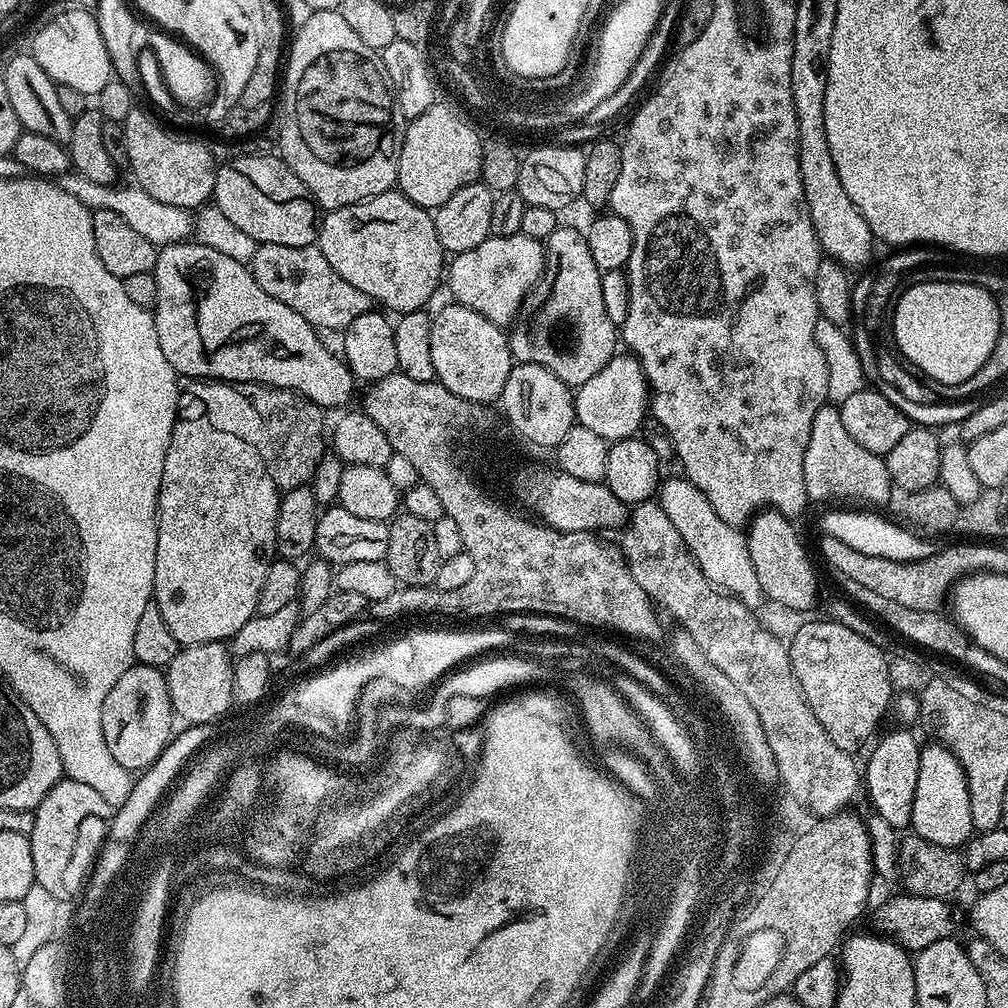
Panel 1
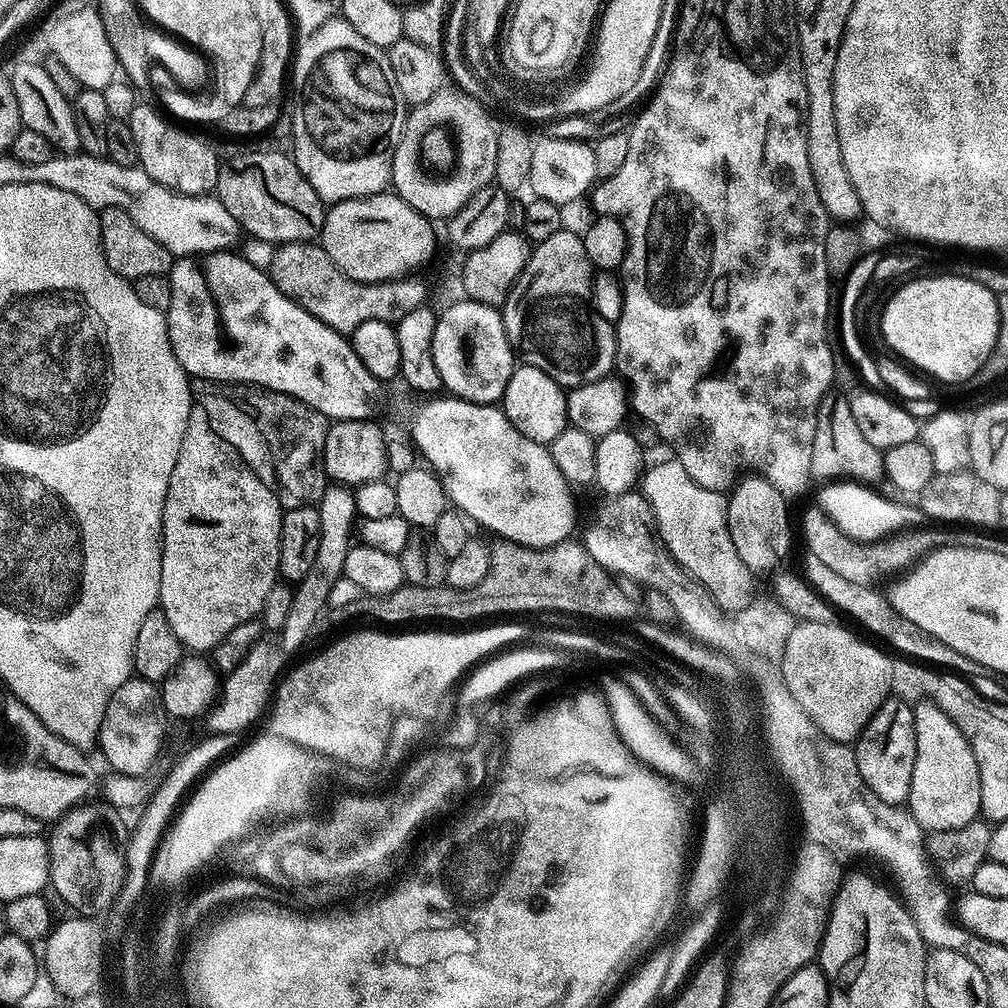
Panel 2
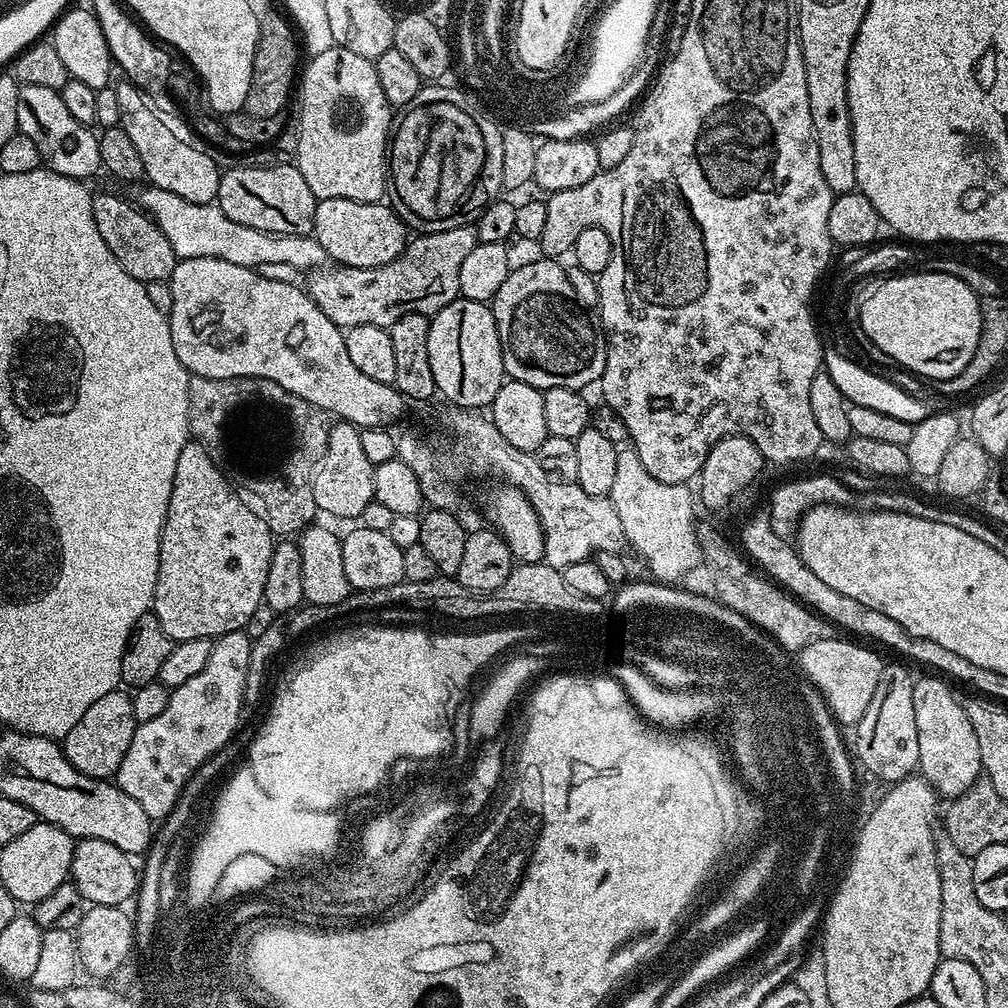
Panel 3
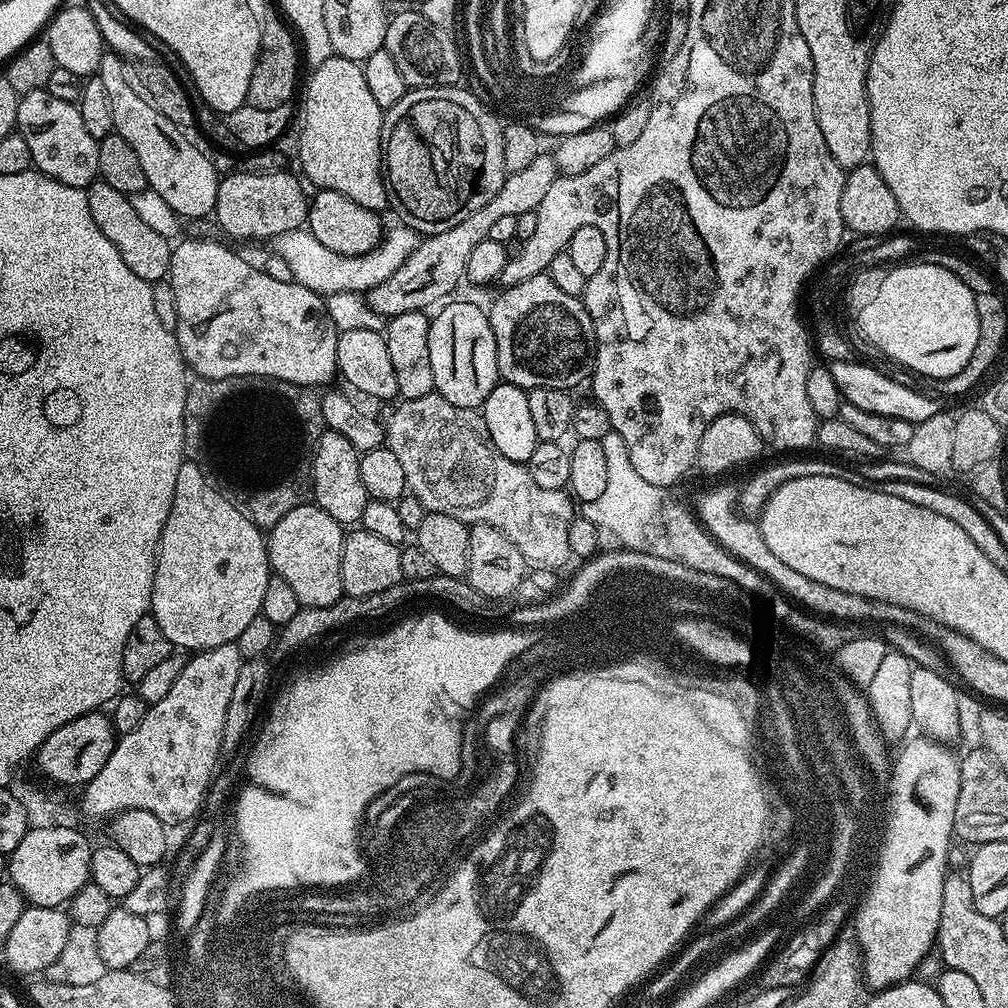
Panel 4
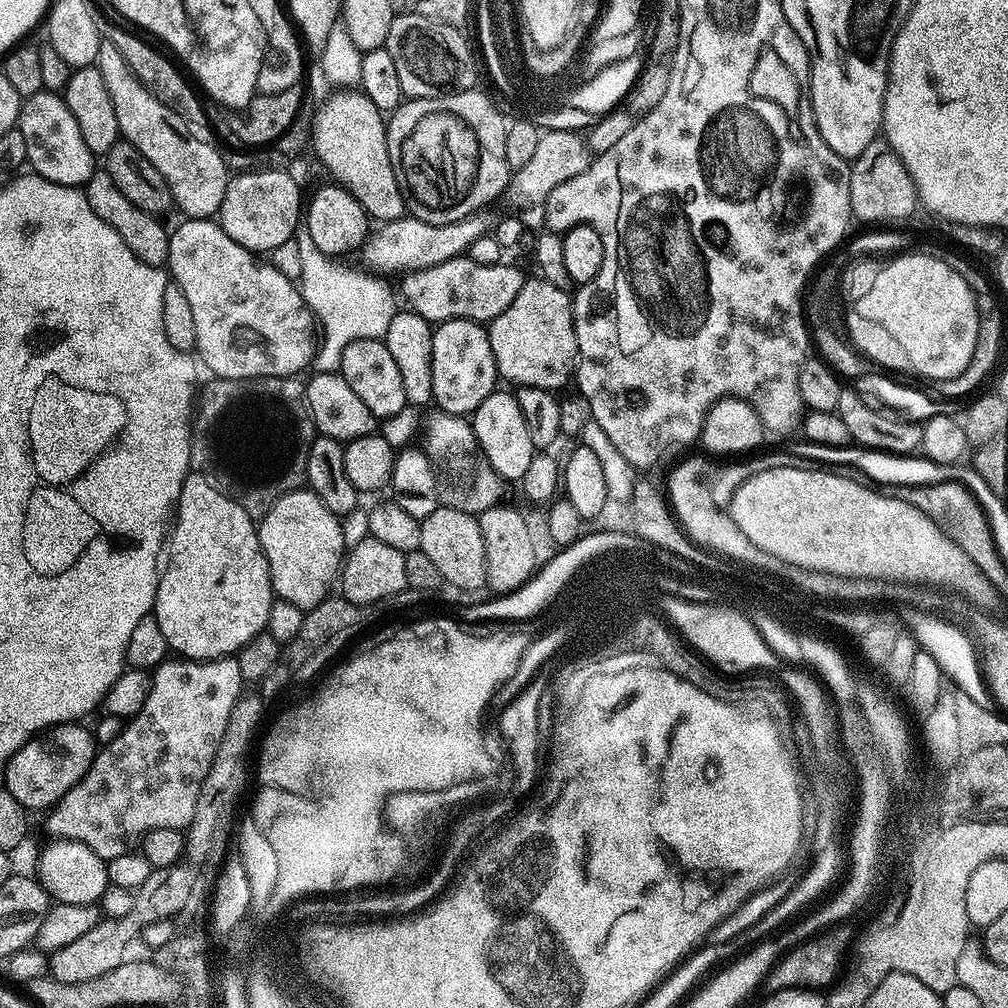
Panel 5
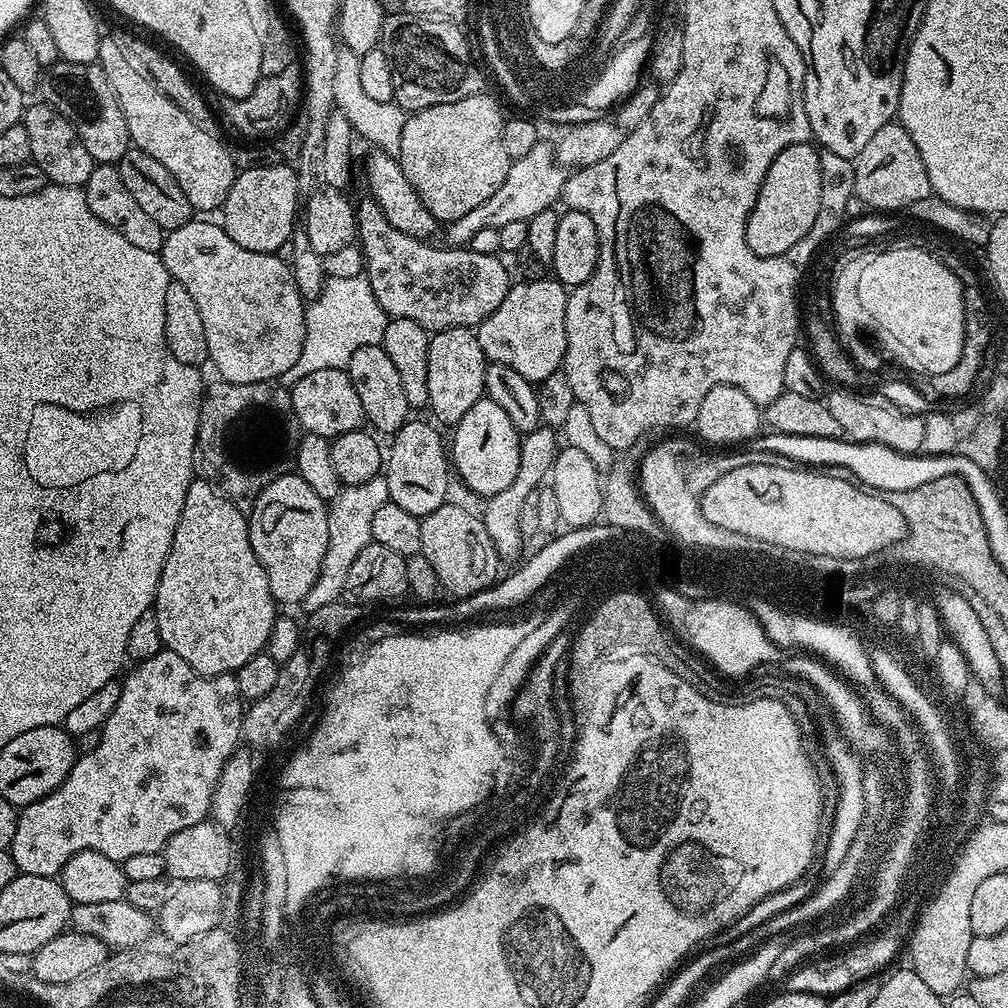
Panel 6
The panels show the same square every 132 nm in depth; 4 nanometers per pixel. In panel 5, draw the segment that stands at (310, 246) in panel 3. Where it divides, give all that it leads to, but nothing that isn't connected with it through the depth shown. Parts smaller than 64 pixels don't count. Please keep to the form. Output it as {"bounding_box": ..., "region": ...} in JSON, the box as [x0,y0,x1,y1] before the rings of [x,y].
{"bounding_box":[362,214,485,274],"region":[[[473,214],[462,218],[453,224],[434,226],[422,222],[410,215],[403,215],[399,220],[389,220],[381,223],[380,228],[371,233],[365,240],[362,249],[364,255],[365,269],[376,274],[387,274],[386,272],[400,272],[407,274],[417,272],[419,268],[438,266],[455,256],[465,255],[468,247],[475,242],[479,236],[485,235],[483,215]]]}

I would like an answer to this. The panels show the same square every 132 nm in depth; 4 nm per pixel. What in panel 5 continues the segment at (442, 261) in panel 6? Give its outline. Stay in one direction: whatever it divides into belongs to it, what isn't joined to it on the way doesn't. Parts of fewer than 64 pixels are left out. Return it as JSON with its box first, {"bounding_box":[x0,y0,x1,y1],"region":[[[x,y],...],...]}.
{"bounding_box":[403,254,526,326],"region":[[[465,254],[450,258],[438,266],[419,268],[417,272],[407,273],[403,277],[404,296],[408,299],[407,307],[411,311],[417,312],[422,318],[426,318],[428,323],[433,326],[442,324],[446,320],[475,320],[478,324],[487,325],[494,318],[498,318],[498,314],[502,314],[502,310],[506,310],[506,306],[510,306],[510,302],[514,302],[518,290],[522,290],[525,279],[526,273],[512,264],[501,262],[482,266]]]}

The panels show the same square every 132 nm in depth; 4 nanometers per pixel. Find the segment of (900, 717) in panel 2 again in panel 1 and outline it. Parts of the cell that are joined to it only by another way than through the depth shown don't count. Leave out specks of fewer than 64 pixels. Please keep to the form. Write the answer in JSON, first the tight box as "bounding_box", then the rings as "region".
{"bounding_box":[862,726,922,830],"region":[[[896,726],[893,729],[893,732],[886,733],[884,737],[881,735],[871,745],[873,748],[868,756],[868,765],[863,765],[862,768],[862,784],[866,792],[868,788],[868,800],[873,808],[871,811],[890,822],[892,828],[903,830],[912,822],[914,790],[918,786],[922,744],[921,741],[916,741],[915,734],[907,727]]]}

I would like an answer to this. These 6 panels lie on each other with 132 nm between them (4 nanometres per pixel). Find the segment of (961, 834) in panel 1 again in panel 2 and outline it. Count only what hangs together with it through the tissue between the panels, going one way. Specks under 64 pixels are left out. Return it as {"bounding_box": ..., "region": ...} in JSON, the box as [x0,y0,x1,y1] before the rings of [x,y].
{"bounding_box":[907,701,982,833],"region":[[[919,701],[912,713],[916,757],[907,807],[929,833],[956,830],[974,822],[981,815],[982,778],[970,742],[950,714],[942,710],[936,701]]]}

